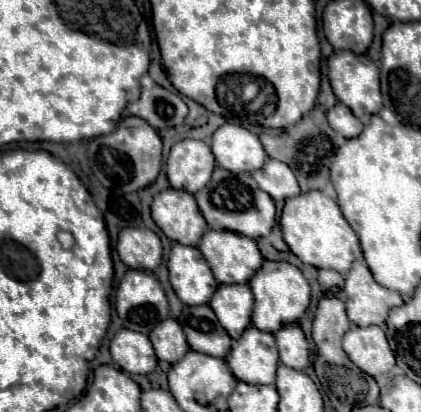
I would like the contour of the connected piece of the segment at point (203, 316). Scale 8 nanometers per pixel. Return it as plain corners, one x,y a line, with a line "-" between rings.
209,305
183,307
179,323
193,351
213,357
227,357
227,353
231,351
231,337
221,327
219,319
215,317

